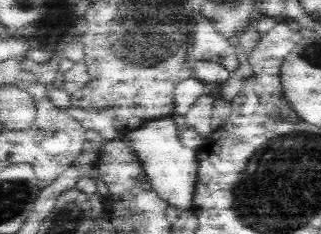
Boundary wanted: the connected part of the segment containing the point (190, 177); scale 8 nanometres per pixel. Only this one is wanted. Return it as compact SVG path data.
M167 116L143 123L138 129L123 137L127 138L130 148L140 160L153 191L171 207L179 211L190 211L198 181L198 157L197 151L181 145L180 130L173 117Z

